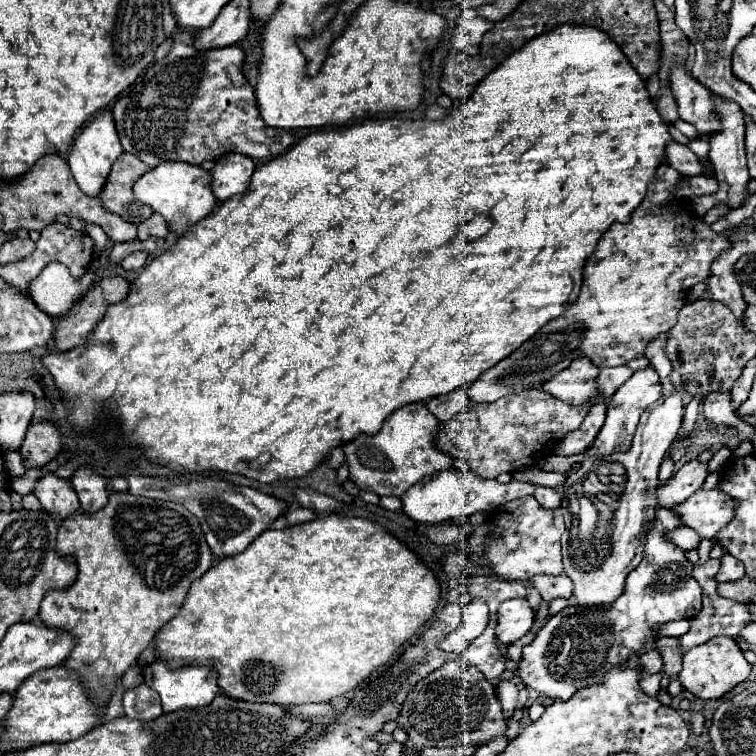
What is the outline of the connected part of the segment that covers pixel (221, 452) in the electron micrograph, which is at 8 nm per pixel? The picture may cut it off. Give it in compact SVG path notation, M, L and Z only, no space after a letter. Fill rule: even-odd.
M561 25L559 29L553 29L545 35L539 35L535 39L531 39L531 43L527 43L521 51L513 53L511 57L507 57L495 71L491 71L473 91L473 95L467 99L465 107L461 107L459 111L449 111L449 115L445 115L439 121L429 121L429 119L397 119L397 117L381 117L381 119L371 119L359 125L349 125L349 127L339 127L339 129L329 129L329 131L315 131L311 135L301 139L293 149L277 155L275 159L267 161L265 165L261 165L253 177L251 177L251 185L245 193L235 195L227 201L221 203L221 207L211 215L201 219L197 225L193 225L193 229L189 229L187 233L183 233L175 245L171 249L167 249L165 253L161 253L159 257L155 257L131 283L129 287L129 295L127 299L123 299L121 303L115 303L107 309L105 317L97 323L97 327L89 333L87 343L81 347L73 347L65 353L49 353L47 357L43 357L43 365L49 369L49 373L55 379L55 385L61 393L61 399L65 403L65 407L69 409L67 421L75 427L77 433L95 433L97 423L105 421L105 417L115 419L121 425L121 433L127 439L127 443L131 447L137 447L143 451L143 455L157 465L169 467L175 473L205 473L205 471L225 471L225 473L237 473L261 483L277 483L283 479L301 479L305 477L309 471L313 471L321 461L325 461L331 453L331 449L335 447L343 447L345 443L353 441L357 435L365 433L365 435L375 435L383 421L397 411L401 405L409 405L409 403L427 403L433 397L439 395L447 395L457 387L471 387L475 383L475 379L479 379L479 375L487 369L491 369L493 365L497 365L501 359L505 359L507 355L511 355L517 347L521 347L529 337L535 335L537 329L541 329L547 321L559 317L565 313L565 309L569 305L575 303L579 289L581 289L581 281L583 281L583 265L585 259L595 251L597 241L601 239L601 235L613 225L613 223L625 223L631 219L631 211L635 209L635 205L639 205L645 197L647 191L647 183L655 177L655 171L659 167L659 159L665 153L665 145L671 141L669 135L669 125L661 121L649 93L645 87L645 81L641 79L641 75L629 65L627 57L623 55L623 51L611 41L611 37L607 37L607 33L601 33L599 29L593 27L577 27L577 25ZM475 215L487 215L493 221L491 231L487 231L483 237L471 241L467 239L459 225L471 221Z

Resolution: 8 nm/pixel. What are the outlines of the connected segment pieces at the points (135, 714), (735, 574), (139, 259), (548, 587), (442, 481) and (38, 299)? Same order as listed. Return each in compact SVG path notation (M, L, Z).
M147 685L129 689L123 695L123 707L125 707L127 717L139 719L139 721L153 721L155 717L159 717L163 713L163 709L159 705L159 695L153 689L149 689Z
M723 555L721 557L721 567L719 567L719 573L715 575L715 581L717 583L725 583L725 581L737 581L741 579L745 573L743 569L743 563L739 559L735 559L733 555Z
M131 253L129 257L125 257L123 259L123 263L121 263L121 267L123 269L127 269L127 271L141 271L143 267L145 267L145 263L147 263L147 253Z
M565 573L557 575L557 577L551 577L551 575L535 575L531 579L531 585L541 593L541 597L545 601L553 601L557 597L569 599L573 595L571 579Z
M449 469L449 471L439 471L439 473L433 473L431 477L423 477L421 481L417 481L415 485L411 485L405 495L401 497L403 501L403 511L407 517L411 517L413 521L417 523L443 523L443 521L451 521L451 519L459 519L459 517L469 517L477 511L485 511L489 507L497 507L497 505L503 505L511 499L519 499L519 497L527 497L527 495L533 495L537 485L533 483L527 483L527 481L509 481L507 485L505 483L499 483L499 481L485 481L481 477L477 477L475 473L459 473L455 469Z
M51 263L35 277L35 281L31 281L29 297L47 315L61 317L83 297L93 285L93 279L93 271L87 271L83 277L73 277L63 263Z

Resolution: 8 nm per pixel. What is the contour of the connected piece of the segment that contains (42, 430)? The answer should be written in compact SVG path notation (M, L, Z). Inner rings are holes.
M37 423L27 429L19 447L25 469L39 469L47 465L61 449L61 437L51 423Z

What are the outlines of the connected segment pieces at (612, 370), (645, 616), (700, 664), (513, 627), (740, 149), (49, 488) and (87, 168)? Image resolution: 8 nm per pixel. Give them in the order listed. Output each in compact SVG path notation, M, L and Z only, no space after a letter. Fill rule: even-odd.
M627 365L621 367L603 367L599 377L597 377L597 385L601 395L607 399L615 393L615 391L623 384L635 371L629 369Z
M659 509L657 519L647 535L647 547L643 561L635 571L629 573L627 585L623 595L613 603L611 613L605 609L579 609L579 605L571 603L557 615L553 615L545 627L535 635L535 639L523 647L521 651L521 663L515 671L515 675L531 689L539 693L543 703L551 701L567 701L571 695L575 695L579 689L585 689L587 685L597 685L603 683L603 677L607 671L611 671L615 665L627 665L627 657L631 653L647 653L651 645L661 637L659 627L669 621L679 621L679 619L691 619L701 611L701 587L699 583L691 577L693 563L685 559L683 549L675 547L673 543L667 541L667 533L675 527L679 527L679 517L673 511Z
M713 637L703 645L689 649L683 655L683 669L679 673L679 683L691 691L697 699L721 699L731 693L739 683L743 683L751 673L751 665L743 657L735 639L731 637Z
M509 599L503 601L497 609L497 629L495 635L499 643L509 645L517 639L521 639L533 625L535 615L527 599Z
M715 97L717 101L717 113L721 117L723 123L723 131L709 137L711 143L711 151L709 151L709 161L713 163L713 171L715 171L715 179L719 181L719 191L713 195L704 195L693 200L694 211L698 216L704 216L715 204L727 203L729 209L737 209L745 203L745 199L749 197L749 173L747 173L747 159L745 159L745 115L739 109L739 105L735 105L733 101L725 101L721 97Z
M55 475L39 479L33 487L33 495L39 499L43 511L47 511L51 517L59 517L61 521L81 509L71 483Z
M111 113L97 115L85 129L81 129L81 133L73 141L73 147L71 147L71 153L69 153L69 167L71 167L73 177L75 177L77 185L81 187L81 191L91 195L91 197L99 197L99 193L103 191L103 185L109 177L111 165L115 163L115 159L121 153L123 153L123 149L121 149Z

